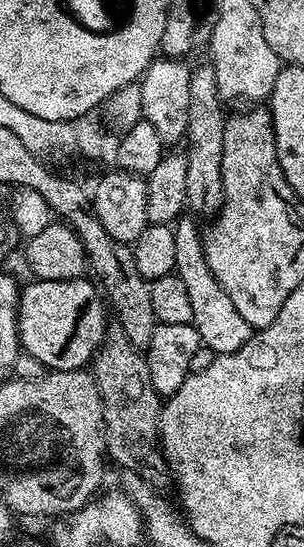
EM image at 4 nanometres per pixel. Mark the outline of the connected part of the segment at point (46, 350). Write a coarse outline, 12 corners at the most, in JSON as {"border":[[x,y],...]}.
{"border":[[93,280],[40,281],[18,298],[25,356],[85,370],[106,338]]}

